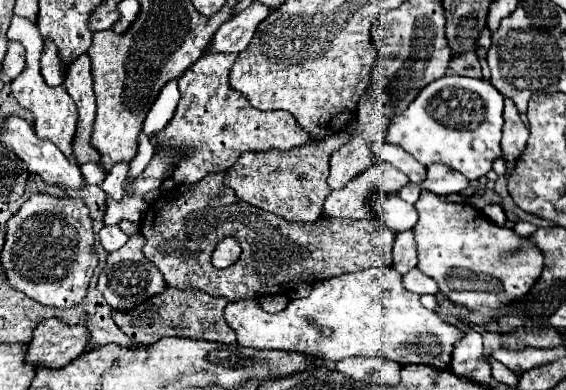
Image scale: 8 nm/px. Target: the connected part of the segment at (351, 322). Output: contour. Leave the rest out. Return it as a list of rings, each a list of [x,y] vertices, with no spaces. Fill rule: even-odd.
[[[367,268],[361,272],[341,274],[323,282],[315,282],[309,296],[291,300],[287,308],[277,314],[267,314],[265,310],[261,310],[257,300],[231,302],[225,310],[225,320],[233,326],[237,344],[241,346],[297,350],[315,354],[325,362],[343,360],[347,356],[383,356],[389,360],[409,360],[407,364],[431,364],[447,368],[453,344],[461,338],[461,332],[455,326],[441,322],[433,310],[427,310],[421,304],[417,294],[403,288],[401,274],[393,268]],[[323,328],[329,328],[331,334],[323,334]]]

